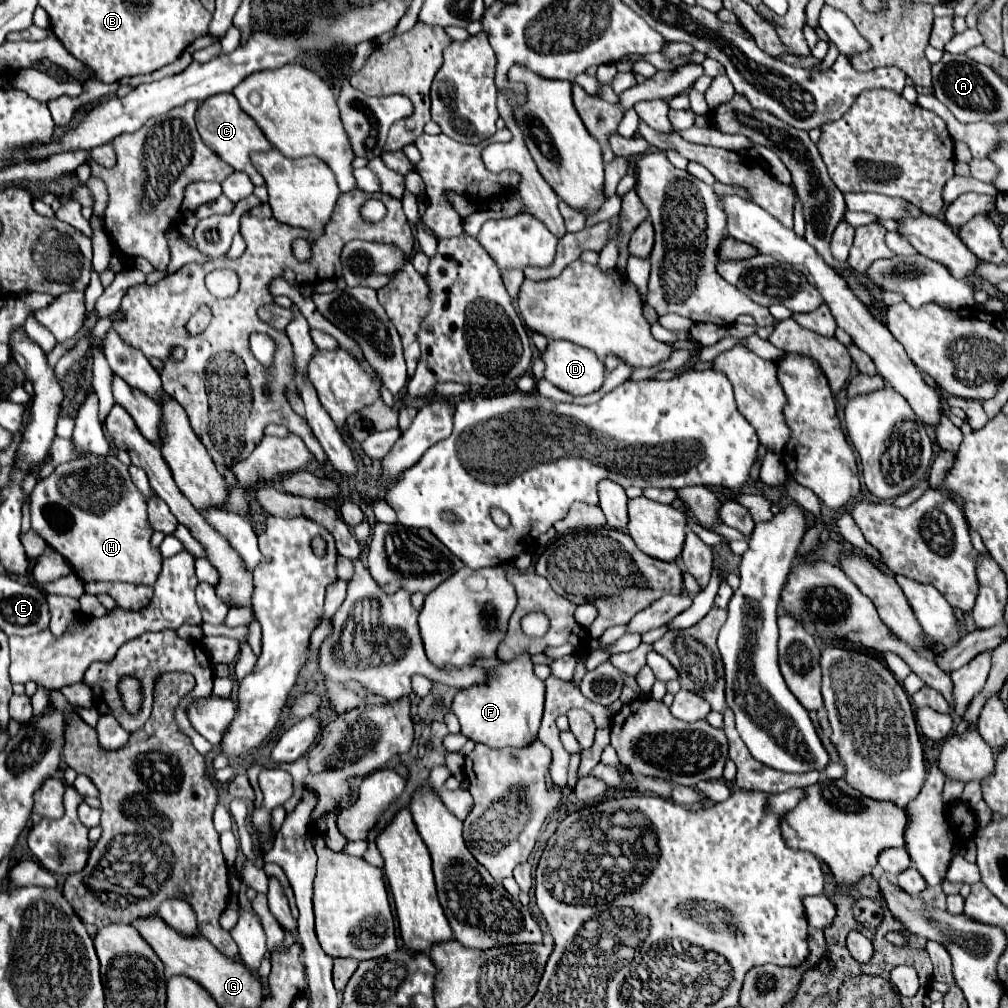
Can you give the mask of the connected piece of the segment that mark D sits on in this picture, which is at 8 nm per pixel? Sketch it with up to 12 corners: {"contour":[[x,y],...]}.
{"contour":[[551,340],[545,378],[573,396],[603,386],[605,364],[583,346]]}

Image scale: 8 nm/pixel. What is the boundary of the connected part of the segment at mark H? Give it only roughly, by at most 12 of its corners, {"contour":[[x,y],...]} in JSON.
{"contour":[[115,454],[59,464],[31,528],[85,584],[153,586],[147,500]]}

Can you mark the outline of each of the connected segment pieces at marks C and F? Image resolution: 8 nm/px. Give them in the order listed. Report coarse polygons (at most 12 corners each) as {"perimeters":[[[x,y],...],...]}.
{"perimeters":[[[233,94],[199,106],[203,142],[255,186],[265,186],[251,152],[271,142]],[[531,654],[453,698],[461,732],[491,748],[537,738],[545,682]]]}

